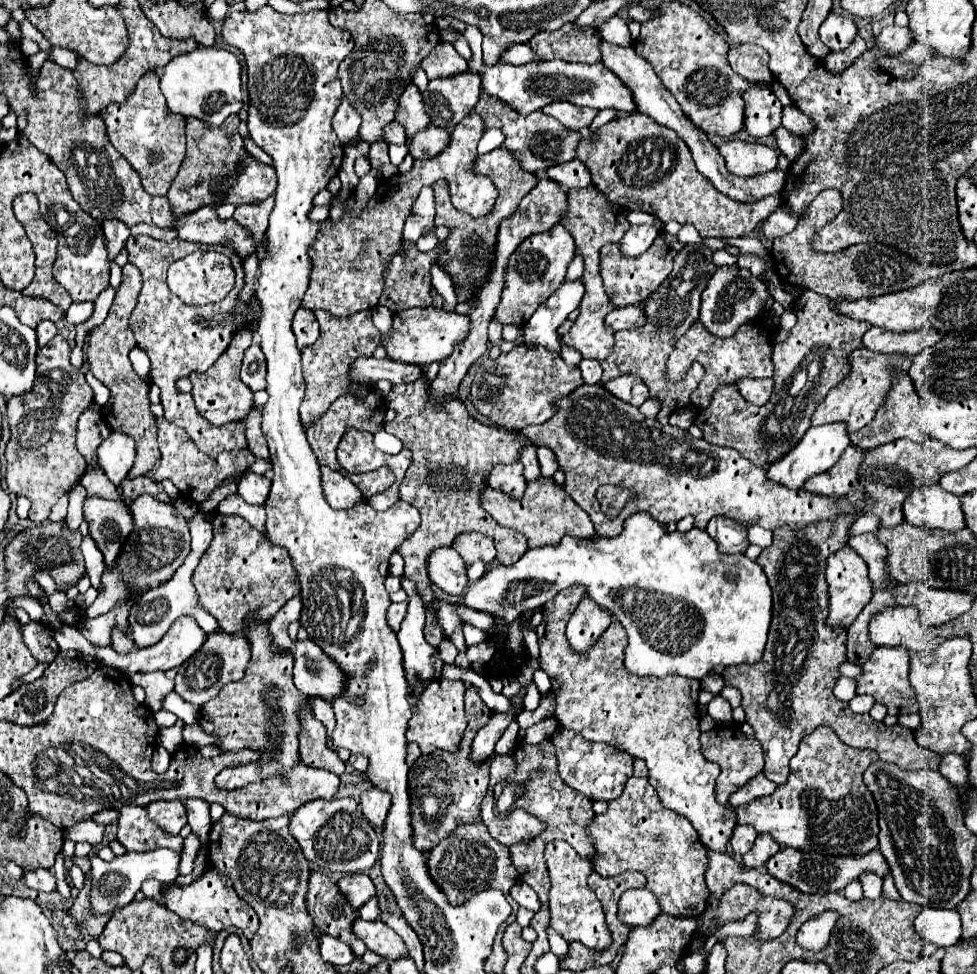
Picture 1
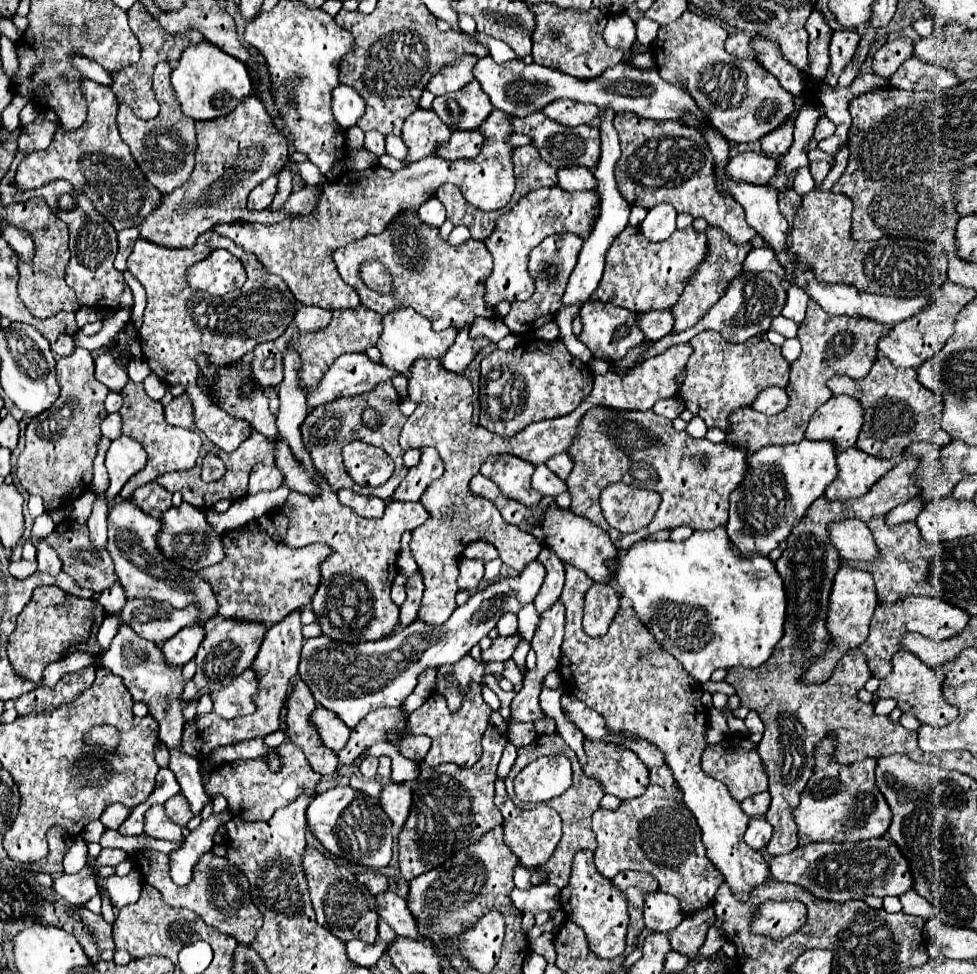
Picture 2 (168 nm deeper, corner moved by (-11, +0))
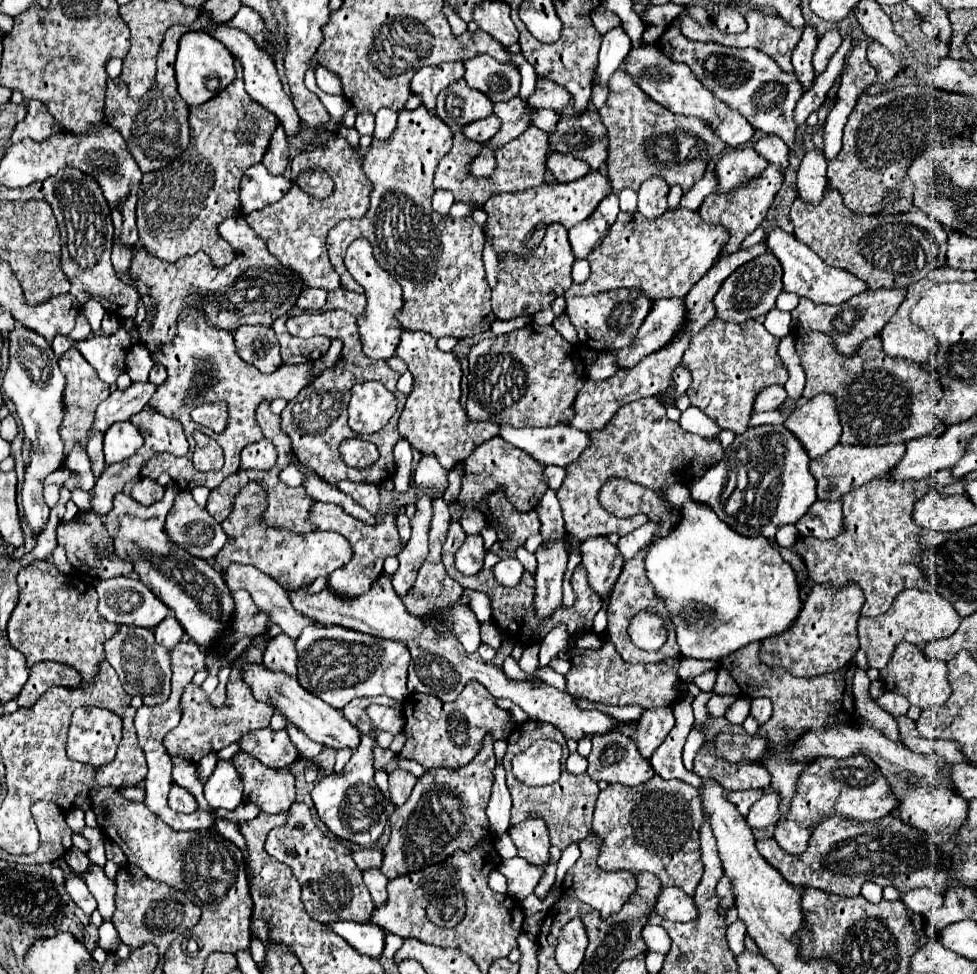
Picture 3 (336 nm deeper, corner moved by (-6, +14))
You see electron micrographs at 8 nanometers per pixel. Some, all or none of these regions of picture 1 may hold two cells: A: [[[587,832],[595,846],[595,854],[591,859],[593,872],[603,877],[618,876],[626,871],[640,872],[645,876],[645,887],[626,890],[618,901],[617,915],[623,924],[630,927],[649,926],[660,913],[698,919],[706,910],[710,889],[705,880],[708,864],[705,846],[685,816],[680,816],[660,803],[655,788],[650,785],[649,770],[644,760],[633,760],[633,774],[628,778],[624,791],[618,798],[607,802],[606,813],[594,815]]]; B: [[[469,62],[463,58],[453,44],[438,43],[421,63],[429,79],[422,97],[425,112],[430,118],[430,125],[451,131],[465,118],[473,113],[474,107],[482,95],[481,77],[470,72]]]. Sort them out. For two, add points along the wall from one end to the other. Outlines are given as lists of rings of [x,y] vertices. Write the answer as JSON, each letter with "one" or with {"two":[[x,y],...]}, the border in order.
{"A":{"two":[[644,887],[649,889],[655,896],[661,912]]},"B":{"two":[[468,69],[451,75],[434,77],[429,80]]}}

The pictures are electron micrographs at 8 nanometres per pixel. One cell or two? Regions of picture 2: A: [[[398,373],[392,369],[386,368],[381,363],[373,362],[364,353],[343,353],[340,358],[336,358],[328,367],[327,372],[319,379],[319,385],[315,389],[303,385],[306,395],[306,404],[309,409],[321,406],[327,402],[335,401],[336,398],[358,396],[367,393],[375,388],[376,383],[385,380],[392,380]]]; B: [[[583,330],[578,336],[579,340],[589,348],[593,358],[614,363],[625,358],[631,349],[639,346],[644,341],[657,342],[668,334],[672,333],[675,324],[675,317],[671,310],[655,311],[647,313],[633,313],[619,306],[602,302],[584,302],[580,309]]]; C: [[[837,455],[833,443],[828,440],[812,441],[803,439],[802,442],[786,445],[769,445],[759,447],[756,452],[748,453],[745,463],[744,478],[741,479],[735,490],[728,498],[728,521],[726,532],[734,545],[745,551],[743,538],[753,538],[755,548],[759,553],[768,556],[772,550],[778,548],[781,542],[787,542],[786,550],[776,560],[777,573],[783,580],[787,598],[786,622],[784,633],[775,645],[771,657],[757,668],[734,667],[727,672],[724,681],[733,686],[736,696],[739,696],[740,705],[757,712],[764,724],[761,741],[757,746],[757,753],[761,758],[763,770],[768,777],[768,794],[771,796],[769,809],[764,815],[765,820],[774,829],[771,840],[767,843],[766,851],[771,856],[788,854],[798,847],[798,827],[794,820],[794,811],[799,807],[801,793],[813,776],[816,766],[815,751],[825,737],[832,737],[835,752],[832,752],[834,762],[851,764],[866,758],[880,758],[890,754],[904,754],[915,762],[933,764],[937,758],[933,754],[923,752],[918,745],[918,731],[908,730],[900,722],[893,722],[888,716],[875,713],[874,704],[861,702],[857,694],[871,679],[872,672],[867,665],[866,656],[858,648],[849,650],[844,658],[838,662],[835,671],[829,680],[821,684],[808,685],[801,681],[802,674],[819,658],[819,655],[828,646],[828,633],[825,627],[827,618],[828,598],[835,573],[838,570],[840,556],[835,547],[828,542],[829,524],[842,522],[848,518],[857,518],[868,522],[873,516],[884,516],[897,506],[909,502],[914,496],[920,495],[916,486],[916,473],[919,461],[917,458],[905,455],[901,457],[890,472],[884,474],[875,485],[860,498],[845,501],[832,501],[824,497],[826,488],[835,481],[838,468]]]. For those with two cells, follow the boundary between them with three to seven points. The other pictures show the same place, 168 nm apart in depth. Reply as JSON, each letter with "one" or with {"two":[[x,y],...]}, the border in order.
{"A":"one","B":{"two":[[638,313],[636,316],[638,327],[646,340]]},"C":{"two":[[823,497],[820,496],[809,507],[805,515],[790,532],[786,541]]}}

